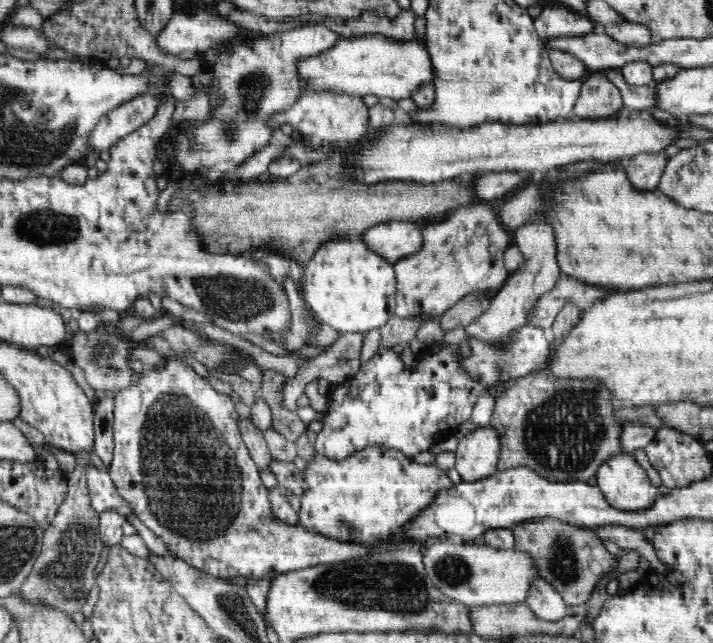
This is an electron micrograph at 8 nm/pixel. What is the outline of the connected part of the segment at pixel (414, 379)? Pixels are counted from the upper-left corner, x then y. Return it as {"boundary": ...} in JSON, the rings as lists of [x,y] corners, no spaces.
{"boundary":[[[436,344],[429,345],[419,355],[416,369],[412,370],[404,365],[401,354],[397,354],[391,348],[380,348],[369,361],[361,364],[354,377],[332,385],[332,394],[327,395],[328,412],[323,411],[324,428],[314,444],[316,451],[328,458],[342,460],[362,450],[364,446],[382,445],[412,459],[453,434],[462,423],[471,419],[472,408],[484,389],[467,374],[463,374],[463,370],[457,366],[457,348],[455,344],[444,344],[442,347]]]}

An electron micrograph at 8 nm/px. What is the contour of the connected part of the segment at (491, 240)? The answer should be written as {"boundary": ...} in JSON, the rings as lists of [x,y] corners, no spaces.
{"boundary":[[[481,201],[474,206],[453,209],[446,220],[426,226],[424,230],[419,230],[419,234],[422,235],[422,245],[418,252],[411,253],[393,264],[397,288],[395,314],[400,318],[429,320],[432,317],[434,320],[466,296],[484,294],[490,290],[500,291],[510,275],[504,266],[503,256],[512,242],[512,236],[508,229],[503,228],[500,221],[496,220],[496,210],[492,210],[492,206],[484,206]]]}

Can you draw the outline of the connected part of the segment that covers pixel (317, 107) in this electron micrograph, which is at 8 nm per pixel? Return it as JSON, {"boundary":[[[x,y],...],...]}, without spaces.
{"boundary":[[[318,92],[302,94],[286,112],[274,114],[266,123],[270,129],[279,128],[285,122],[311,140],[328,140],[336,143],[358,140],[371,130],[369,107],[362,101],[363,96],[346,93],[331,94]]]}

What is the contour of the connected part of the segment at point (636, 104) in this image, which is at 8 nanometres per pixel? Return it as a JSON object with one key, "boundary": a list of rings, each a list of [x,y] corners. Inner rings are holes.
{"boundary":[[[614,69],[609,71],[596,72],[597,74],[606,74],[610,82],[616,84],[623,98],[623,104],[630,110],[646,111],[655,107],[657,101],[656,86],[629,86],[625,79],[620,76],[620,70]]]}

